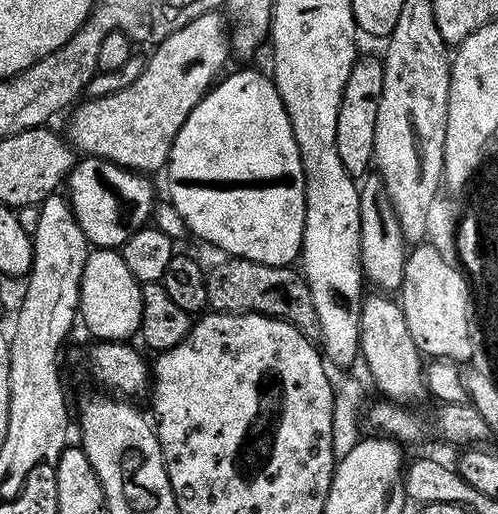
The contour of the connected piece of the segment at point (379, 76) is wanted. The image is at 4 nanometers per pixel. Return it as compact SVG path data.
M356 58L353 69L349 73L349 81L345 81L345 93L341 97L341 109L337 113L337 154L341 156L341 165L350 175L363 177L372 170L375 158L375 134L377 133L377 105L381 105L381 85L383 84L383 60Z

